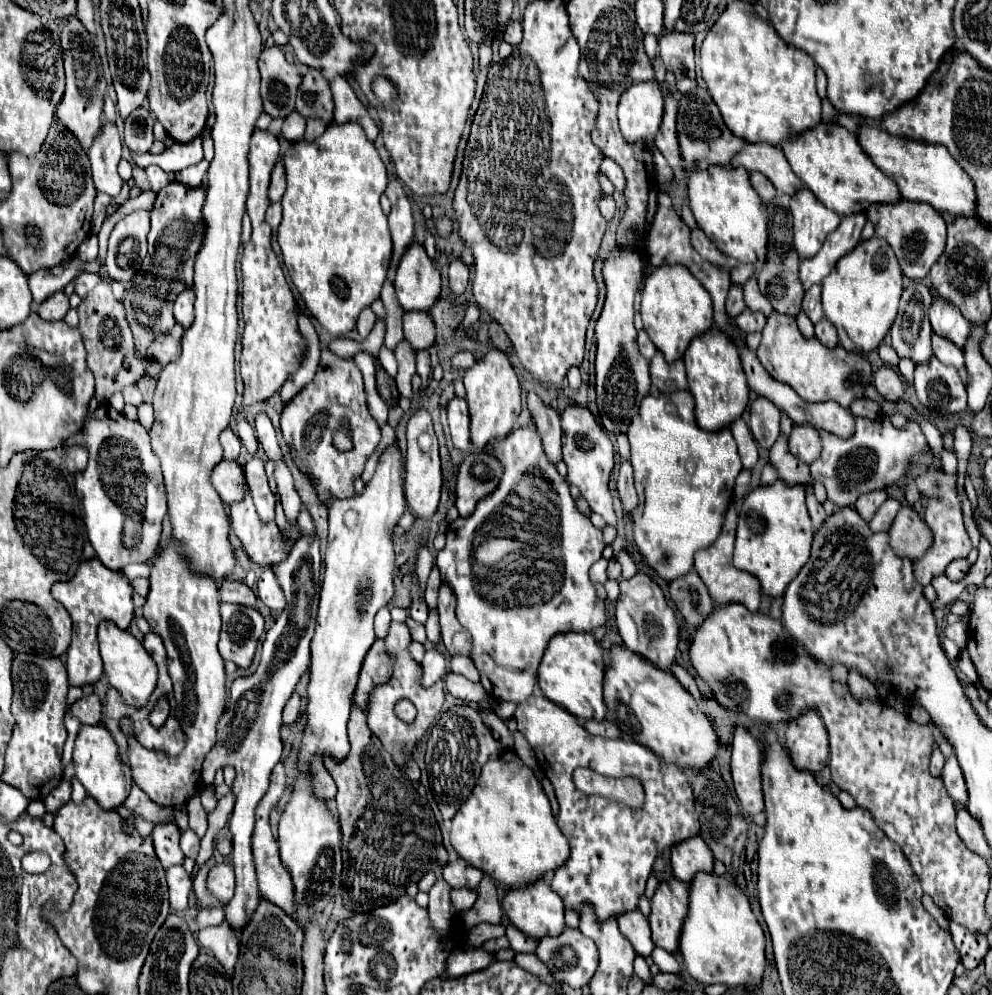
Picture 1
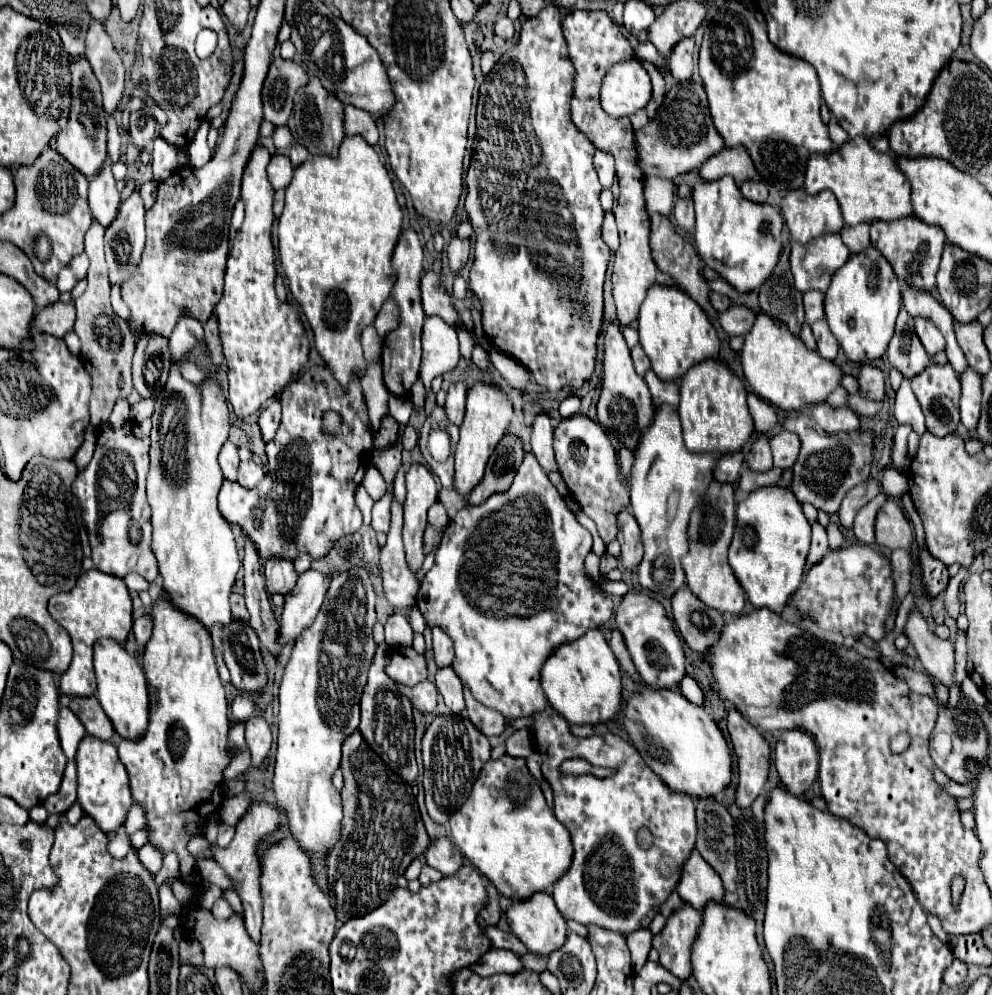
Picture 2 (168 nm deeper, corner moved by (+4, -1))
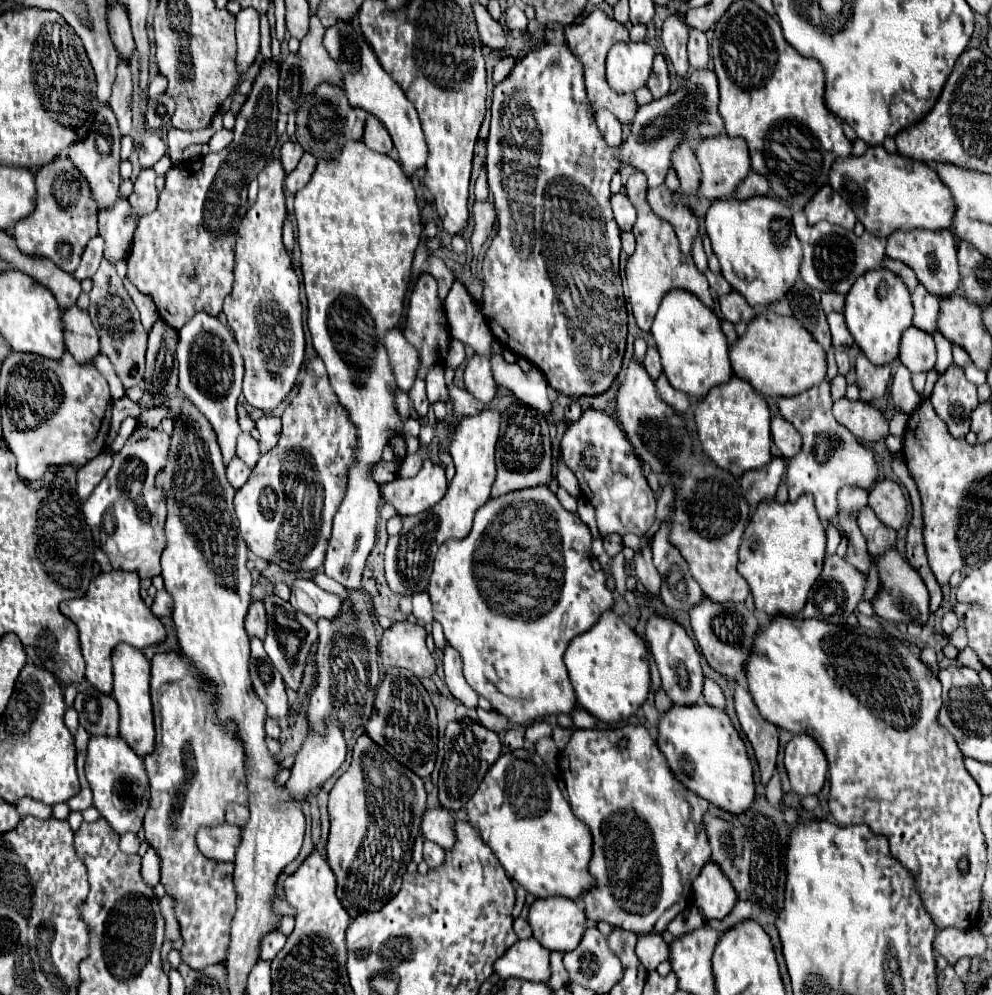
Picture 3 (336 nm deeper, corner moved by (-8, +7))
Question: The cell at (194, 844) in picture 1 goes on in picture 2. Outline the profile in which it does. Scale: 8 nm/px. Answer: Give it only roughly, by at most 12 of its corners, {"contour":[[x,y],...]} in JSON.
{"contour":[[195,836],[187,850],[195,860],[213,858],[205,836]]}

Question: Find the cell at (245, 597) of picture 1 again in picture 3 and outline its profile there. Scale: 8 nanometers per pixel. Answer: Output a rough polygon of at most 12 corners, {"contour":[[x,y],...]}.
{"contour":[[261,600],[249,604],[245,630],[265,638],[267,614]]}

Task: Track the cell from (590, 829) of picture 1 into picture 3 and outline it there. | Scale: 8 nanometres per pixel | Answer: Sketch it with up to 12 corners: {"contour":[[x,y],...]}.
{"contour":[[641,724],[559,752],[593,834],[587,918],[663,932],[709,802]]}

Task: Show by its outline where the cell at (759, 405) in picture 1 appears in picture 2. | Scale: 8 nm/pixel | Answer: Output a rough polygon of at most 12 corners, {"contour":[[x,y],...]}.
{"contour":[[755,438],[745,464],[753,472],[773,468],[767,438]]}

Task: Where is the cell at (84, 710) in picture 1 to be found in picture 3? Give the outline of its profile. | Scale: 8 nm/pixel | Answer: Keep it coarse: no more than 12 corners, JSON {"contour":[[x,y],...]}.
{"contour":[[83,684],[75,698],[91,736],[119,734],[111,694]]}

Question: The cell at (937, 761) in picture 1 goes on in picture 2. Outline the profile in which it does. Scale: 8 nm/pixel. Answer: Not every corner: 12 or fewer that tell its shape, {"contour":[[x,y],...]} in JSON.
{"contour":[[941,770],[935,780],[955,798],[969,798],[973,786],[957,784]]}

